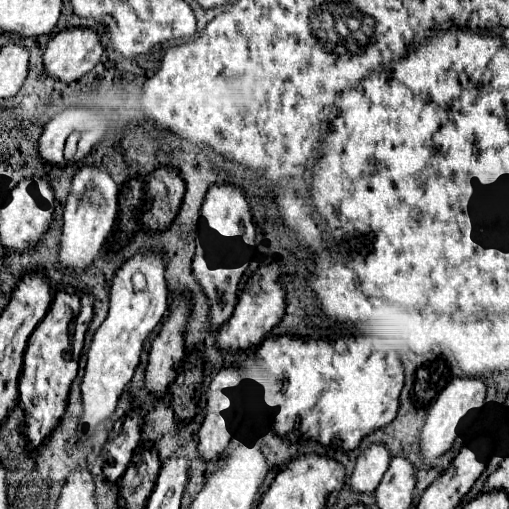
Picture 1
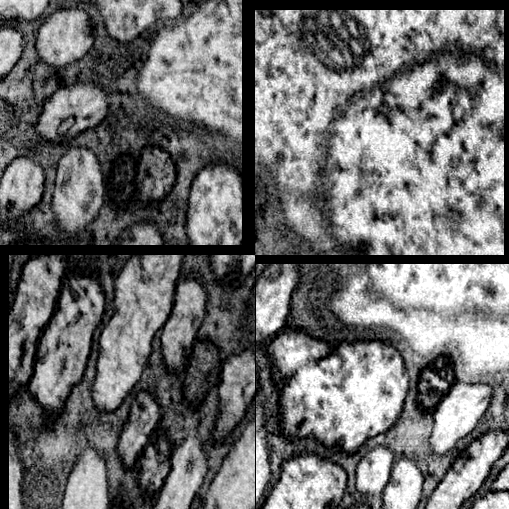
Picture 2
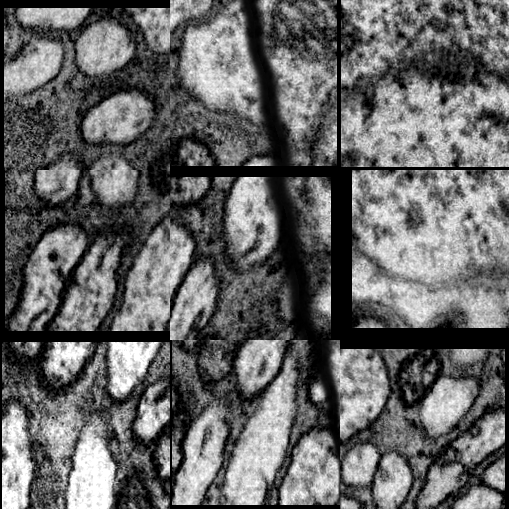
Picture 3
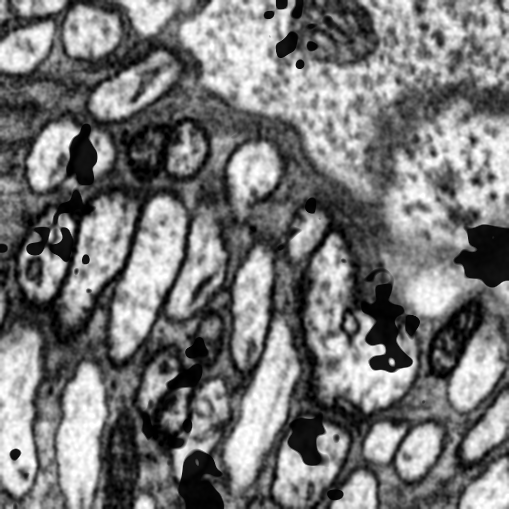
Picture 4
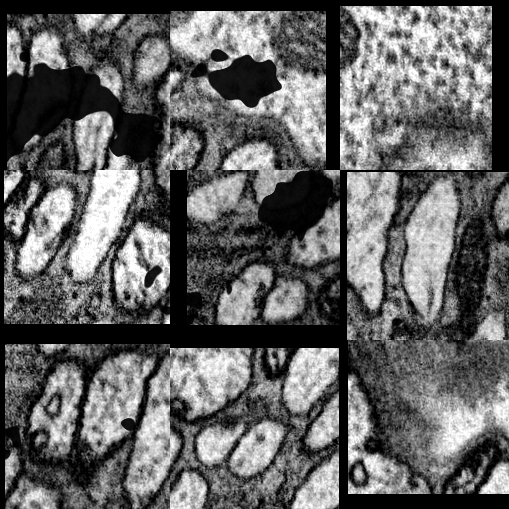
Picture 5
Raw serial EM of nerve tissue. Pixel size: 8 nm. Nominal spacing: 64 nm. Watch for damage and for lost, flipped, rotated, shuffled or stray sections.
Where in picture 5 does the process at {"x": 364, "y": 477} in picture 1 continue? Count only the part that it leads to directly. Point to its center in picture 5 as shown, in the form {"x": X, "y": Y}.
{"x": 214, "y": 443}

